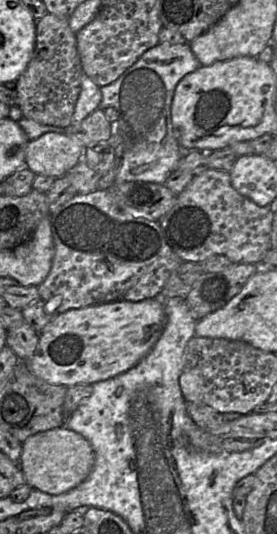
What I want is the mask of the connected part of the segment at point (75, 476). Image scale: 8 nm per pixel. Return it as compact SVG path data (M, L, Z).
M66 427L36 433L22 443L19 466L32 489L59 495L80 485L95 463L94 450L81 434Z

